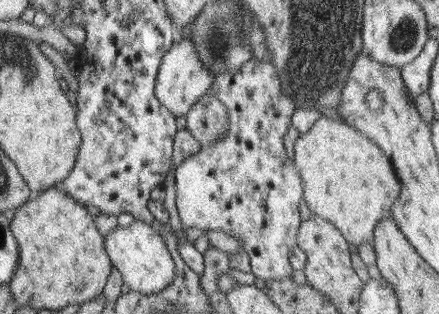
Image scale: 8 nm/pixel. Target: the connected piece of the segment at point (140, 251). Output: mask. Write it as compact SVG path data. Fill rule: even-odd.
M134 220L127 227L116 227L105 234L105 251L109 255L110 262L123 278L131 292L138 295L158 295L174 279L174 261L173 255L169 253L164 239L158 230L144 221Z

